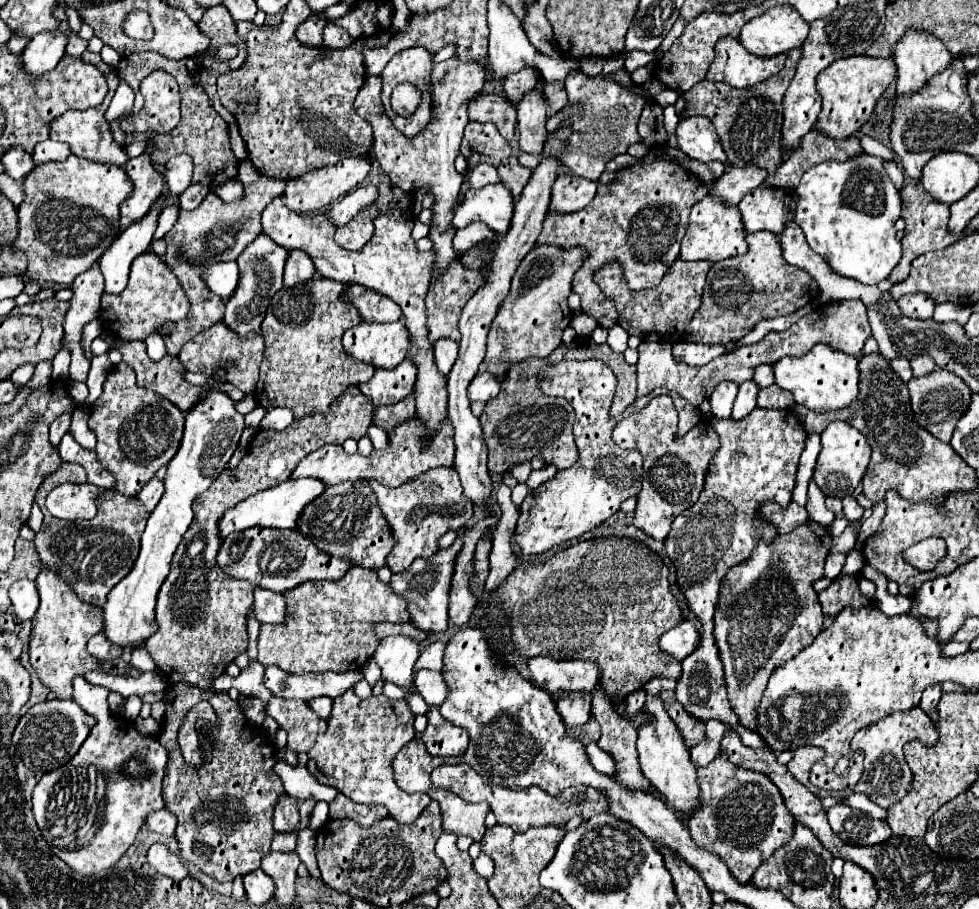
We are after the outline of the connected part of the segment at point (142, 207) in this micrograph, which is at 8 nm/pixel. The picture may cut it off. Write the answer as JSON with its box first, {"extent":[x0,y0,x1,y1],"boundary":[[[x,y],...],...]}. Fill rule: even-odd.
{"extent":[120,155,164,233],"boundary":[[[148,155],[130,159],[126,163],[126,173],[134,183],[134,189],[120,205],[120,233],[148,213],[154,199],[160,197],[164,185],[164,179],[152,169]]]}

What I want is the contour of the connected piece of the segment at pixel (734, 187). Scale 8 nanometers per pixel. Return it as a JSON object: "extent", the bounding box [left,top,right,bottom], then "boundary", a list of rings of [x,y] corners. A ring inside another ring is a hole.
{"extent":[710,165,768,205],"boundary":[[[744,165],[744,167],[732,167],[728,173],[724,173],[716,183],[710,187],[712,195],[722,197],[728,205],[738,205],[742,197],[764,183],[768,177],[768,171],[758,165]]]}

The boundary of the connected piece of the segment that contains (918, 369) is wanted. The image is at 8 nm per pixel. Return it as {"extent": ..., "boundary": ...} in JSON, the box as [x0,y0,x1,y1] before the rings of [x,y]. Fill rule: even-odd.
{"extent":[910,355,936,377],"boundary":[[[918,355],[910,363],[912,363],[912,369],[914,369],[914,377],[928,375],[936,369],[936,363],[934,363],[934,359],[930,359],[930,355]]]}

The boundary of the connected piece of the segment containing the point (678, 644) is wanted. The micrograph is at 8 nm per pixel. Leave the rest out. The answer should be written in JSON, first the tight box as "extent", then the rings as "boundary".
{"extent":[660,621,700,661],"boundary":[[[682,621],[678,627],[672,627],[660,637],[662,651],[674,655],[678,661],[688,657],[700,645],[700,633],[696,633],[696,625],[692,621]]]}

